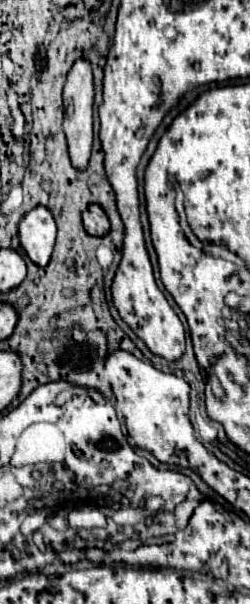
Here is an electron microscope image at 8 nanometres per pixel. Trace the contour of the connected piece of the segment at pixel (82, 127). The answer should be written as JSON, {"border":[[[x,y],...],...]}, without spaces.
{"border":[[[79,58],[73,64],[73,68],[67,76],[65,90],[63,90],[63,102],[65,102],[63,130],[67,136],[67,144],[69,144],[71,164],[77,170],[85,170],[89,156],[91,156],[91,142],[93,142],[93,74],[91,74],[91,66],[85,58]]]}

